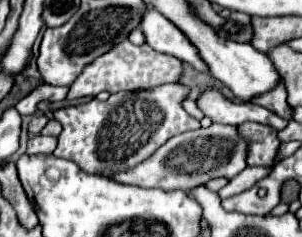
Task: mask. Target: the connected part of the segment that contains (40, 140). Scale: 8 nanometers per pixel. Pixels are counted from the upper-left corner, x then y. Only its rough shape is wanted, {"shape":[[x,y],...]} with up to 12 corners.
{"shape":[[35,135],[27,143],[27,153],[53,153],[55,137]]}

